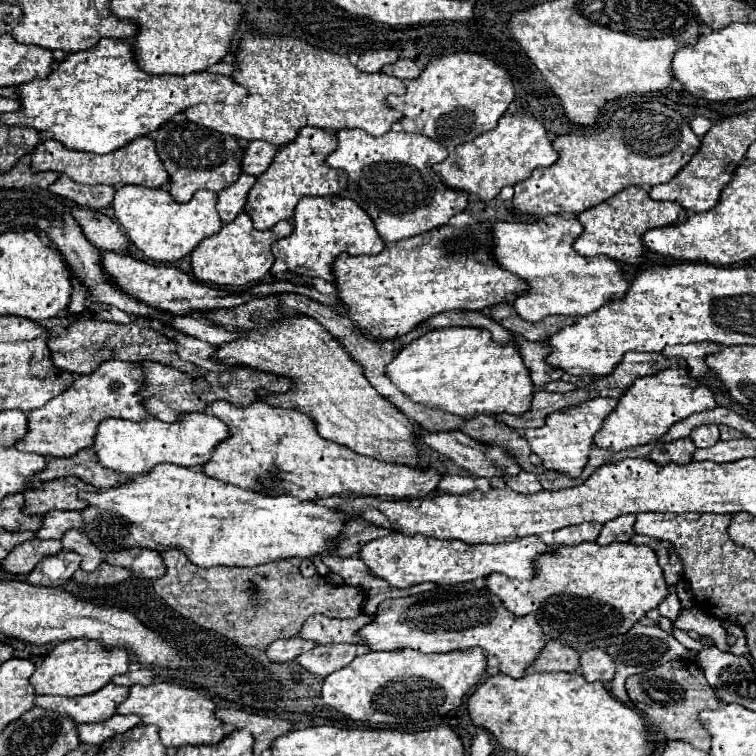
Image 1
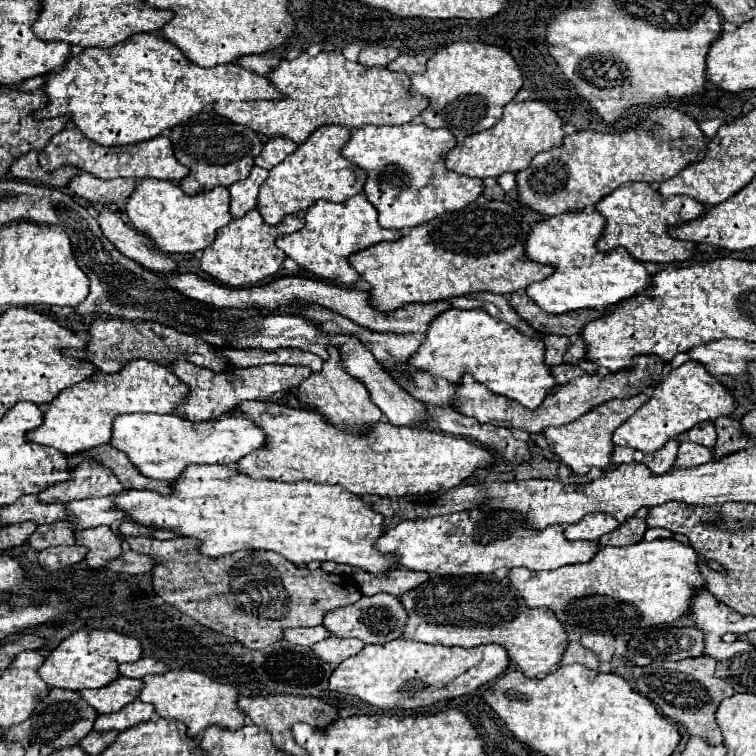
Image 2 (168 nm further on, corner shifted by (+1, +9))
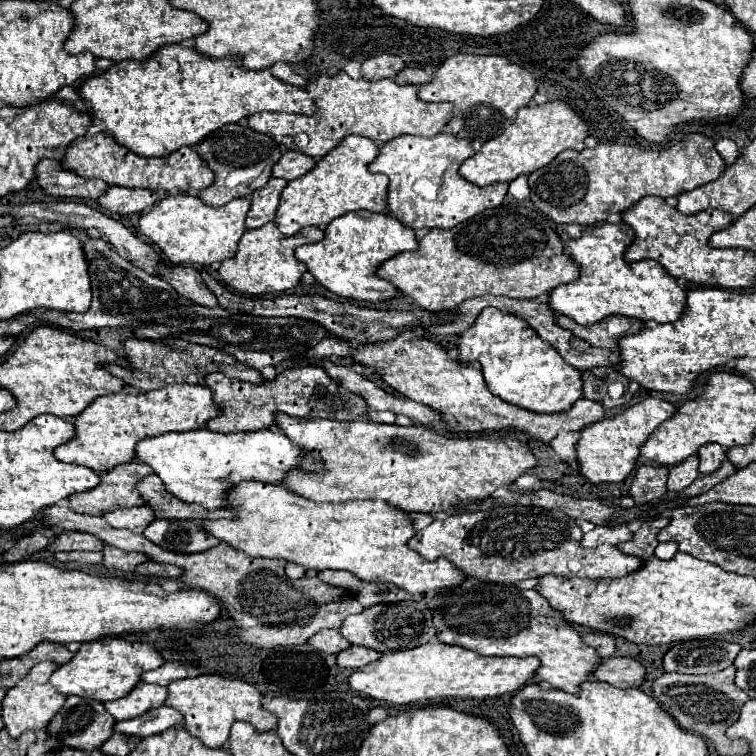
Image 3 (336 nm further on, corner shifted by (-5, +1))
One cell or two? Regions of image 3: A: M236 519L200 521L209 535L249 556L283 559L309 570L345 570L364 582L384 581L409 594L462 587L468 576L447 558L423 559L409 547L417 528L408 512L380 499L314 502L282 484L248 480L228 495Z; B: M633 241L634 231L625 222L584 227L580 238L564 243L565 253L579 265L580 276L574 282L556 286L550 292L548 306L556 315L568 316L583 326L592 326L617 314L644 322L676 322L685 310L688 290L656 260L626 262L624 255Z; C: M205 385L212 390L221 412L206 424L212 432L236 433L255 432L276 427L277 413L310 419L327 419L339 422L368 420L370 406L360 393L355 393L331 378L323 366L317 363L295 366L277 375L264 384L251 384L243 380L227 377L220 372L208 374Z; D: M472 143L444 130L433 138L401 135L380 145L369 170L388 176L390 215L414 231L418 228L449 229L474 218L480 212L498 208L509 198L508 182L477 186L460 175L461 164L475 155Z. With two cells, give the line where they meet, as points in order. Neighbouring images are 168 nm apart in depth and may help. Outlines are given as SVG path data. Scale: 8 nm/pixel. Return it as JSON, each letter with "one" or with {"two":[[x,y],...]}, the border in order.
{"A":"one","B":"one","C":"one","D":"one"}

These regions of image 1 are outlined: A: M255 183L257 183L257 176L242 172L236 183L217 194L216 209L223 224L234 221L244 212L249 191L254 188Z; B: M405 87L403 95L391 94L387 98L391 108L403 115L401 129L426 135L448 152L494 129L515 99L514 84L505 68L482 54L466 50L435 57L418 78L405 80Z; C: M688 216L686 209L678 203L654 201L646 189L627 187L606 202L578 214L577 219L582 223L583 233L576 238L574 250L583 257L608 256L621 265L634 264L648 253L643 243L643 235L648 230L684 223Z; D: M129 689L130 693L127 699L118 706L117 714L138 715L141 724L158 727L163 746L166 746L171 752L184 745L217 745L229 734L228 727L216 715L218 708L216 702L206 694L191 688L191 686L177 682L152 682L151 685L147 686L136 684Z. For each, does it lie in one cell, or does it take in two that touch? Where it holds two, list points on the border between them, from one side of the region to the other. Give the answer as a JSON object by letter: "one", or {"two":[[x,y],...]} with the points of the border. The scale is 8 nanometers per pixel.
{"A":"one","B":"one","C":"one","D":"one"}

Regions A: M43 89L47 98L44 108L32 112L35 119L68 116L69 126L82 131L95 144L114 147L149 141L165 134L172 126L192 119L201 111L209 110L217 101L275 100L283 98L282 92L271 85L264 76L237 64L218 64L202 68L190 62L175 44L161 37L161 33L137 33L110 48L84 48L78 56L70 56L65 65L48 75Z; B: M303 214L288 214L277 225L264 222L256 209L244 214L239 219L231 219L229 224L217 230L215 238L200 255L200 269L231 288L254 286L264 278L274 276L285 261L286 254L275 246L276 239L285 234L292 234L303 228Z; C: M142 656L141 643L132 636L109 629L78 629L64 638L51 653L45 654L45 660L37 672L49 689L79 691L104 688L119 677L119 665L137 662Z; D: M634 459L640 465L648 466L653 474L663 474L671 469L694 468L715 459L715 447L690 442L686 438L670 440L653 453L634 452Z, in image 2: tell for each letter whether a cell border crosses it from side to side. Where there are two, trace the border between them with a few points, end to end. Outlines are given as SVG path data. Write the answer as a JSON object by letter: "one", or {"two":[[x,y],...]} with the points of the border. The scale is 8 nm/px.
{"A":"one","B":"one","C":"one","D":{"two":[[681,438],[672,464],[673,467]]}}

